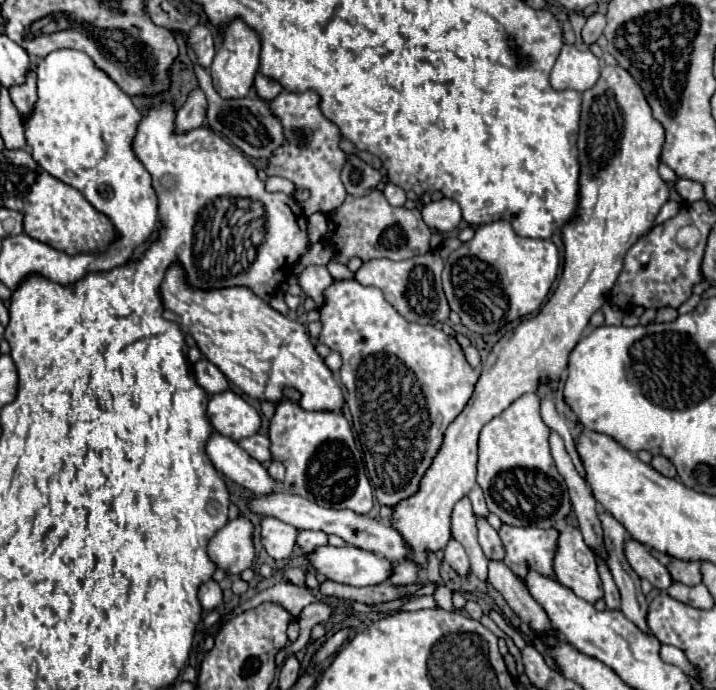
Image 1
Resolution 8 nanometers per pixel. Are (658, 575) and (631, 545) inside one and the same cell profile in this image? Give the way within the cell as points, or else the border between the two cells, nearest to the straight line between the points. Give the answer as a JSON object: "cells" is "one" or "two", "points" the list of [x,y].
{"cells":"one","points":[[646,558]]}

